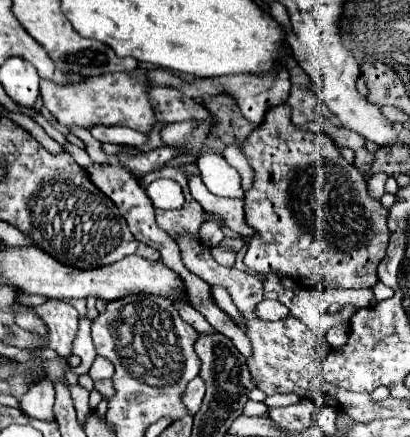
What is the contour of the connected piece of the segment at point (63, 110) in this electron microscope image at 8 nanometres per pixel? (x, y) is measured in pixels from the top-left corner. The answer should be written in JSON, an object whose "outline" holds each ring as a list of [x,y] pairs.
{"outline":[[[143,67],[127,73],[85,77],[83,81],[73,83],[53,83],[49,79],[41,79],[39,85],[45,107],[63,127],[91,129],[93,125],[125,125],[141,133],[151,133],[155,127],[155,109],[149,103],[151,97],[147,89],[147,69]]]}

